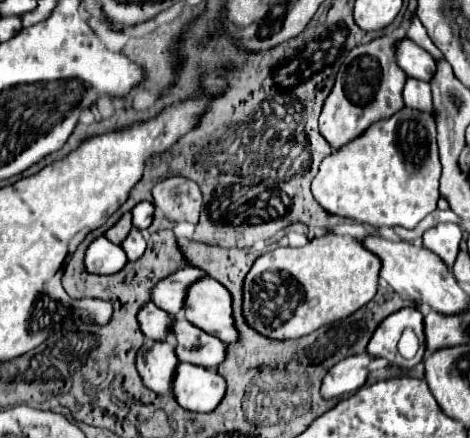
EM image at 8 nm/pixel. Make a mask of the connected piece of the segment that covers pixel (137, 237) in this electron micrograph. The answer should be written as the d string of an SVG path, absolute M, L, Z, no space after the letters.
M133 228L133 230L129 232L129 236L127 236L127 238L123 240L123 244L121 244L121 248L125 250L125 254L127 254L129 260L137 260L137 258L145 252L145 246L147 246L147 242L145 242L143 234L141 234L137 228Z

